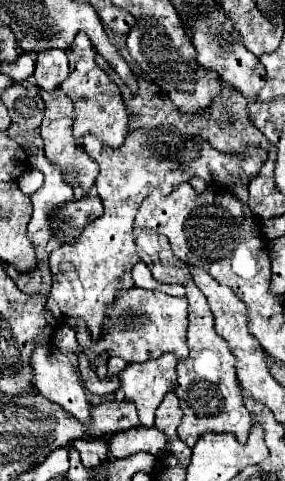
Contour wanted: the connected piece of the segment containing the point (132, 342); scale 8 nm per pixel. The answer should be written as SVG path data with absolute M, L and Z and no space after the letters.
M133 287L133 291L125 291L125 295L117 295L117 303L109 305L109 323L105 323L105 335L99 341L93 341L89 331L85 331L85 327L77 327L77 341L81 351L87 355L87 359L91 361L91 367L97 367L97 359L103 355L107 357L121 357L127 363L141 363L141 361L149 361L151 357L159 357L163 353L173 353L177 359L183 359L189 355L187 351L187 299L185 297L171 297L165 295L161 291L147 291L147 289L139 289Z

